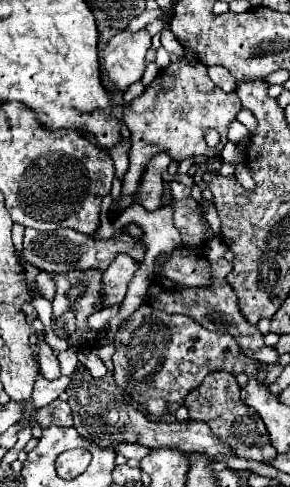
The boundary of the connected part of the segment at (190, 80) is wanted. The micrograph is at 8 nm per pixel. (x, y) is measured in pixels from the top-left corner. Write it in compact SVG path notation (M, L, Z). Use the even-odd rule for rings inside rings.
M185 51L185 59L171 63L165 71L161 71L155 81L145 89L141 97L137 97L129 107L125 107L123 119L131 131L131 151L129 151L129 169L123 177L119 199L113 201L113 211L121 213L119 201L123 197L133 196L139 187L139 177L143 177L143 169L147 161L165 151L173 161L183 161L193 155L219 157L227 143L227 127L241 111L241 101L237 93L221 91L207 75L207 67L197 61L193 51ZM193 59L193 63L187 63ZM217 129L221 133L221 143L217 147L209 147L205 143L205 131Z

